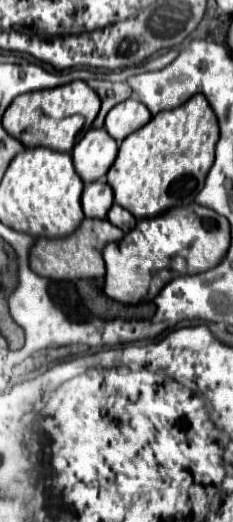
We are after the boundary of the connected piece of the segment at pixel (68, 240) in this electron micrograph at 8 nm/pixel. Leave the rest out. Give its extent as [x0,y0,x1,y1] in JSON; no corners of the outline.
[31,218,123,280]

